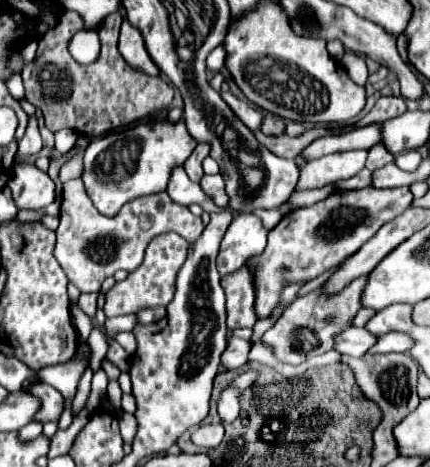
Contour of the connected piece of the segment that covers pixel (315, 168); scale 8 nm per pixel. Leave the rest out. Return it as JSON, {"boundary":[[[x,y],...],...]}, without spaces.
{"boundary":[[[349,150],[311,160],[307,162],[307,166],[301,168],[301,180],[297,184],[297,190],[321,188],[325,184],[351,178],[363,170],[365,158],[367,150]]]}

